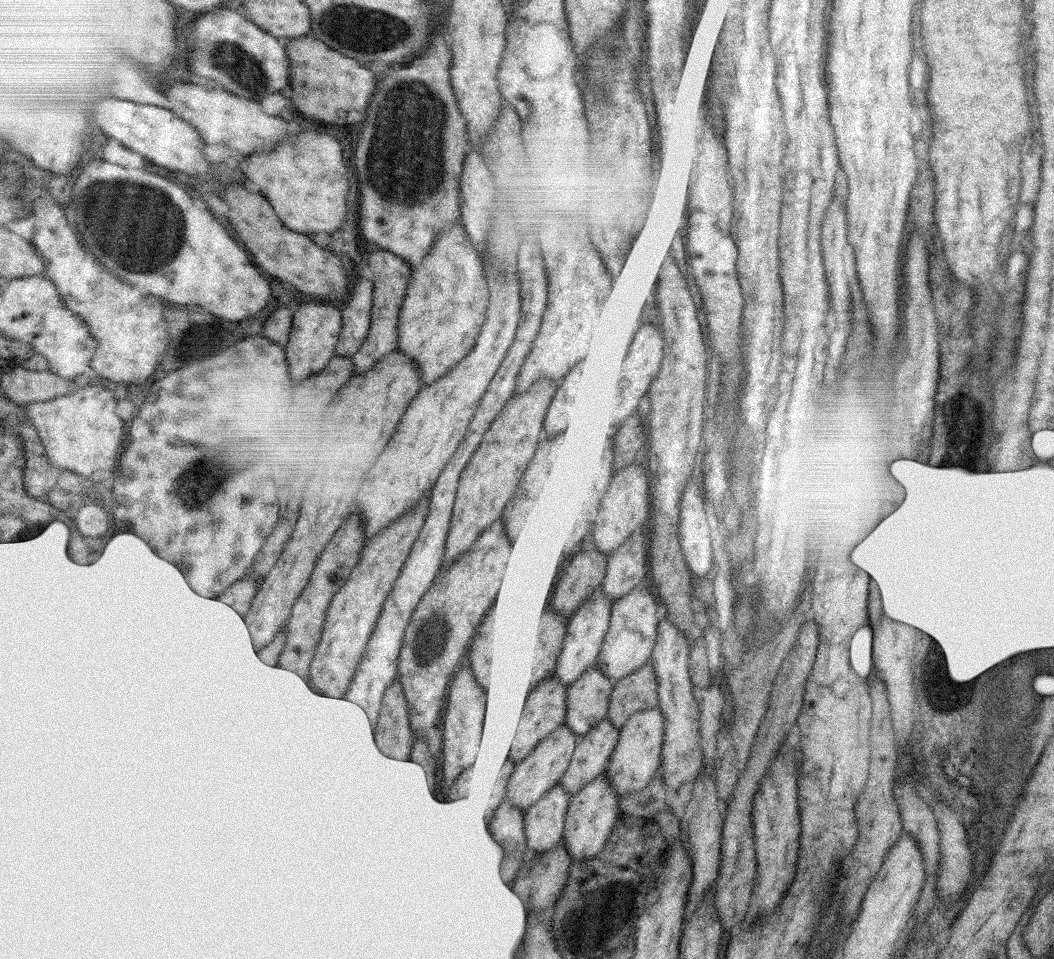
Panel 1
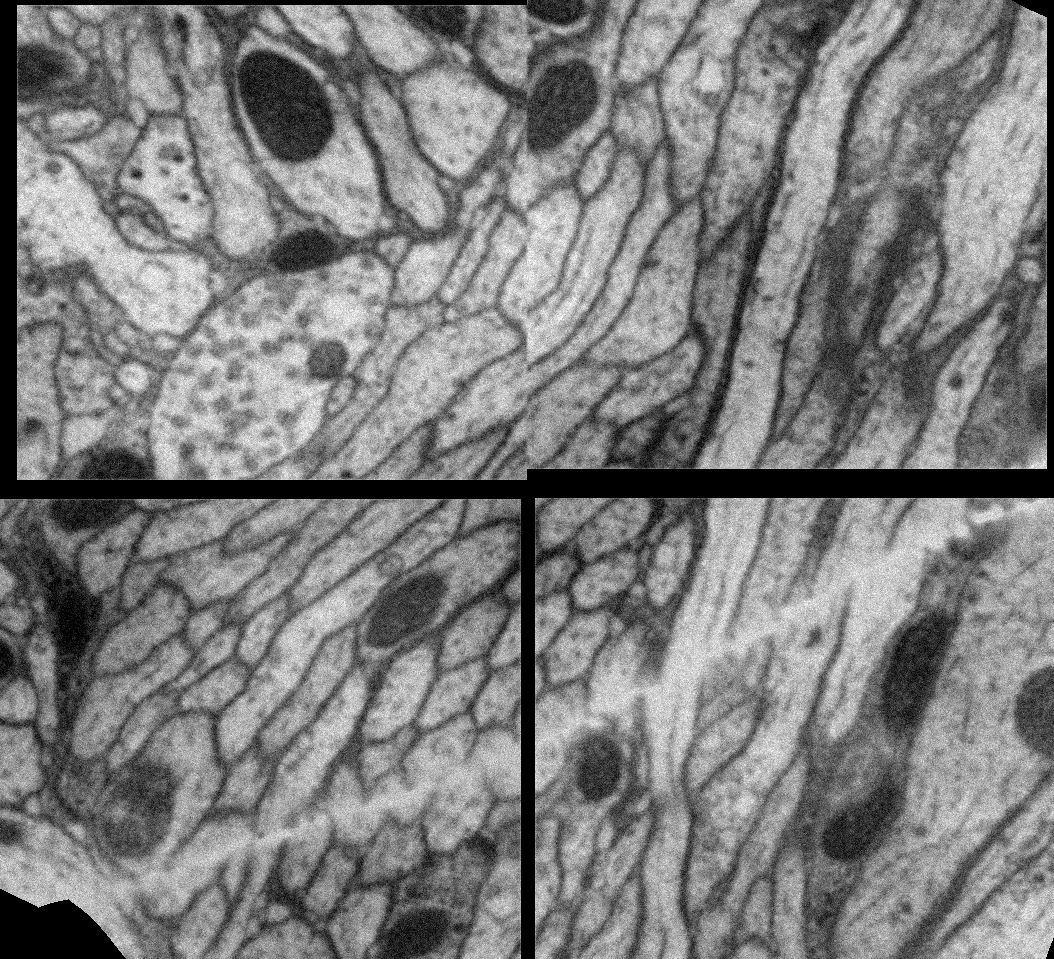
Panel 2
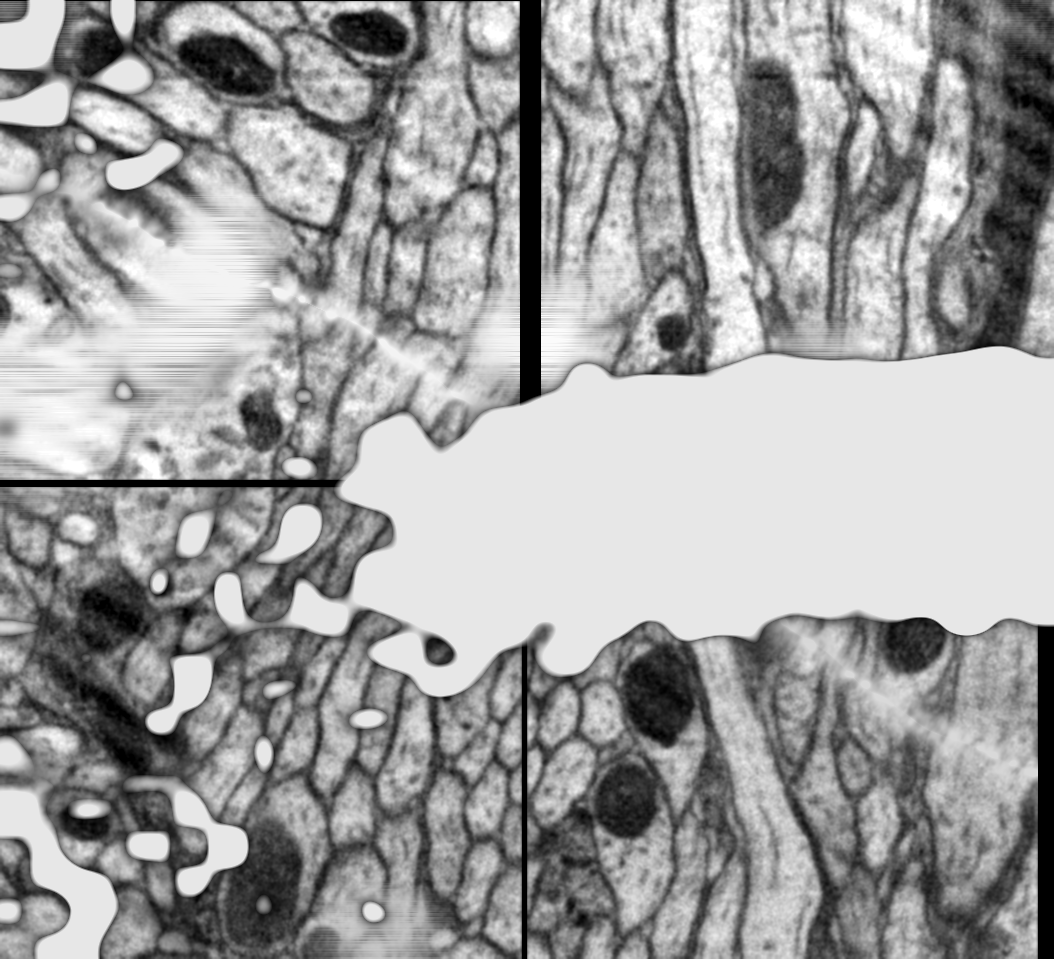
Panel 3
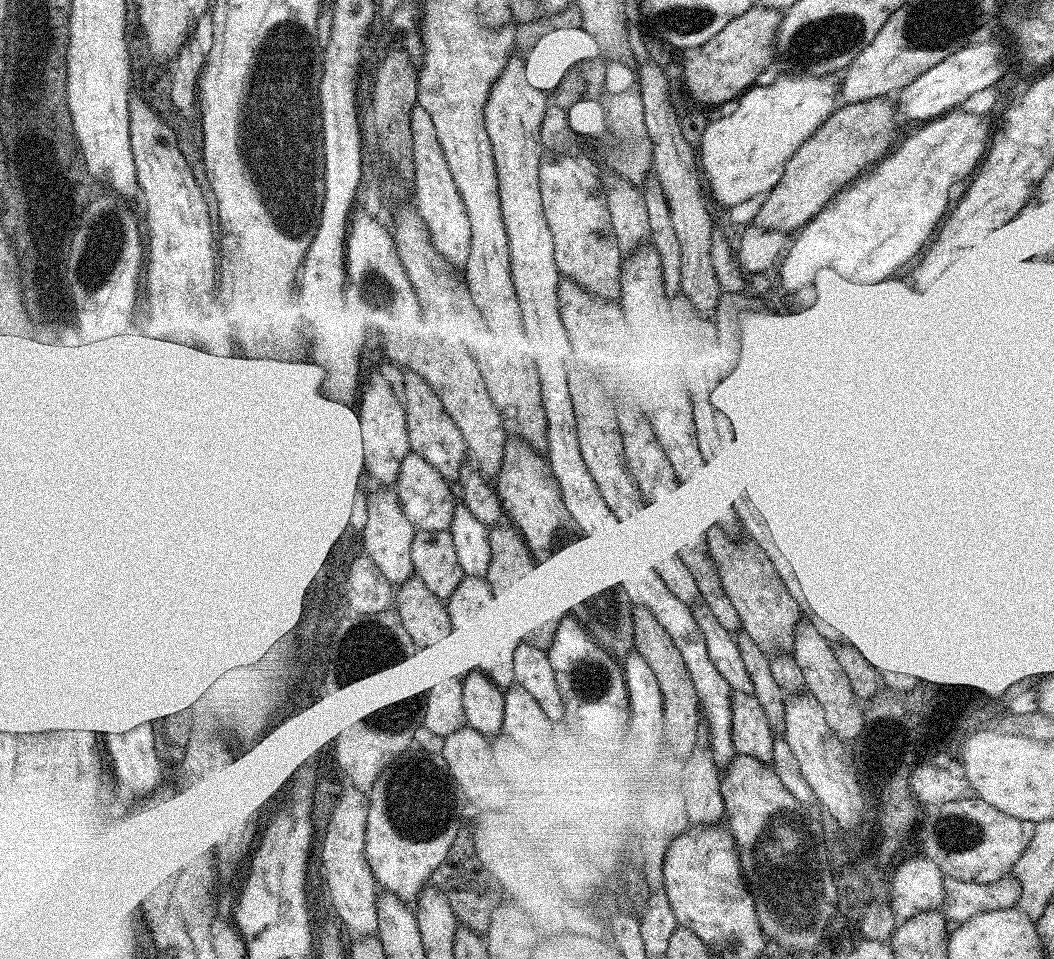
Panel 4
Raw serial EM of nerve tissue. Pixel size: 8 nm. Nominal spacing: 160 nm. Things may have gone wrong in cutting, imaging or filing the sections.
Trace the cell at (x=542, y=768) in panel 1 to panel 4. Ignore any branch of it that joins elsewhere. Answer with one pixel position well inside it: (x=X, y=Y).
(x=524, y=721)

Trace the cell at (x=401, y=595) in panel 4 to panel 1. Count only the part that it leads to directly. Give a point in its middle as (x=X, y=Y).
(x=639, y=691)

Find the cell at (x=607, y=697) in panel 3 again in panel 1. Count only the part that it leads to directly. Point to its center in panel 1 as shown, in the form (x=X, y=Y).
(x=636, y=759)

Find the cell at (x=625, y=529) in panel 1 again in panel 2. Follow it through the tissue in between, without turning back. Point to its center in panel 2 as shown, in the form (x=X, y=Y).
(x=619, y=524)

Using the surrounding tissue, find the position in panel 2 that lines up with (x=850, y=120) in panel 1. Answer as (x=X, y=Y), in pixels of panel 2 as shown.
(x=949, y=237)

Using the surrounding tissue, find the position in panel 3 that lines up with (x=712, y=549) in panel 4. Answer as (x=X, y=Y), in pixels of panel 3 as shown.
(x=349, y=532)

